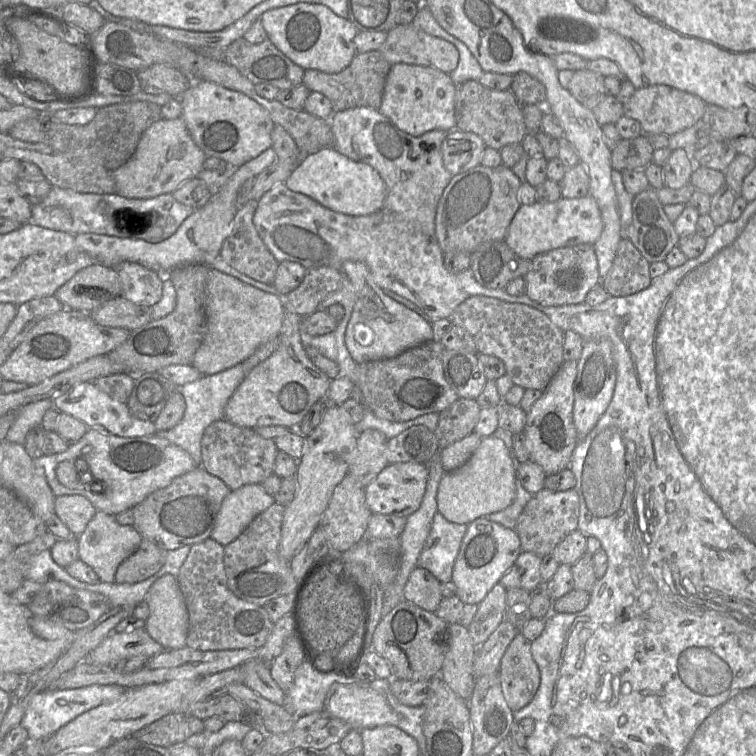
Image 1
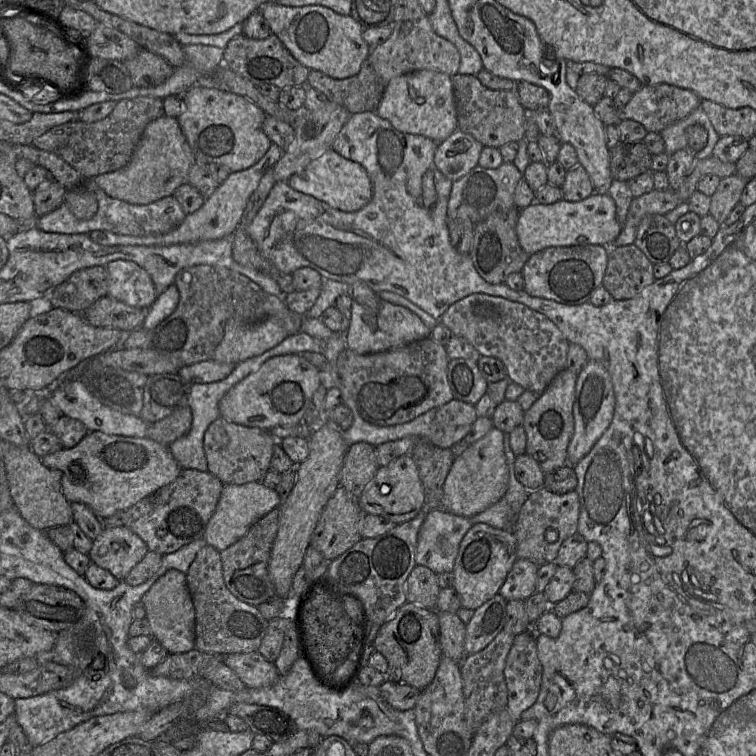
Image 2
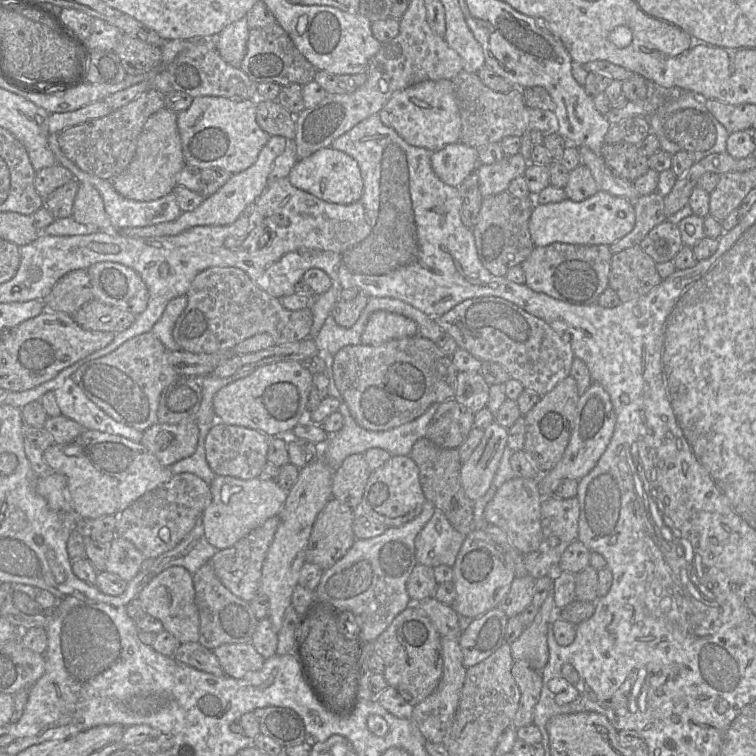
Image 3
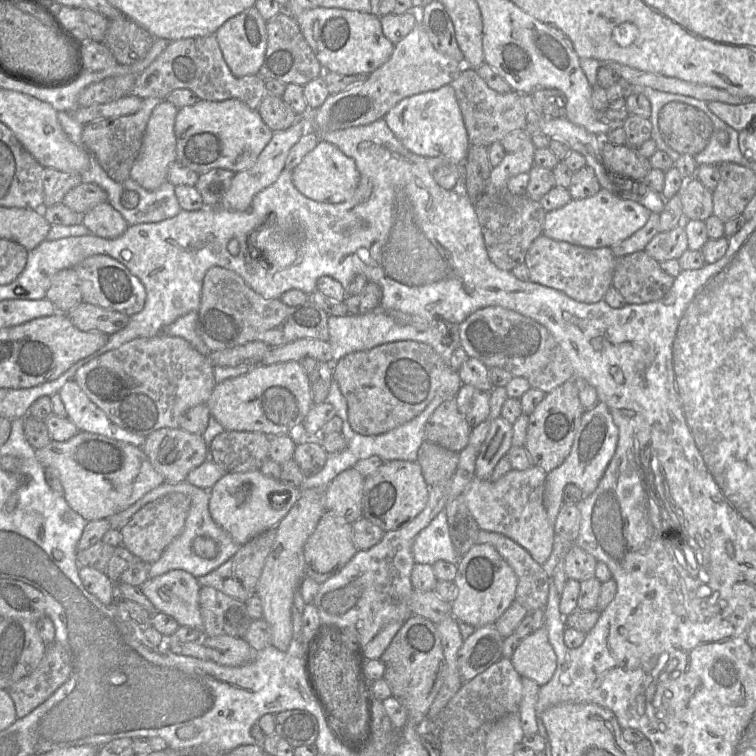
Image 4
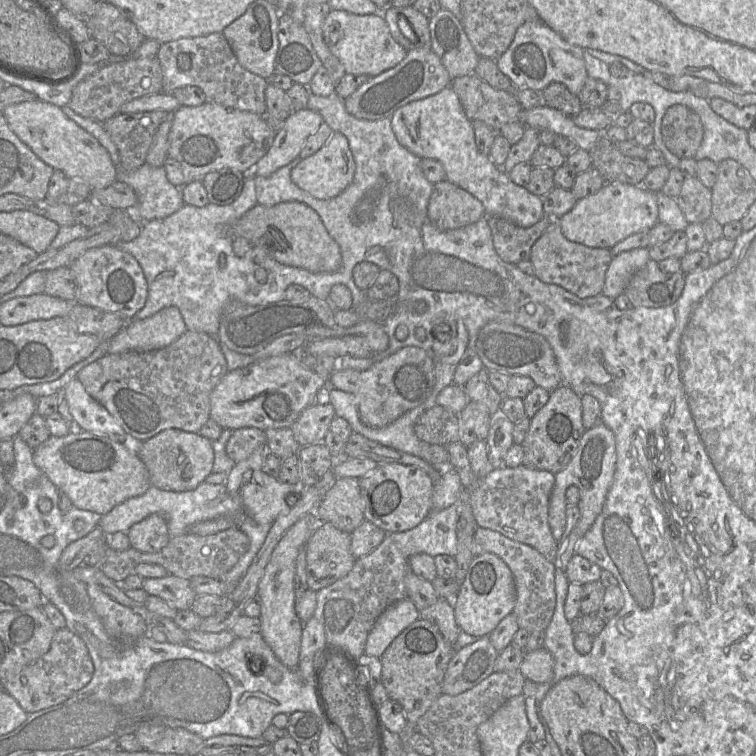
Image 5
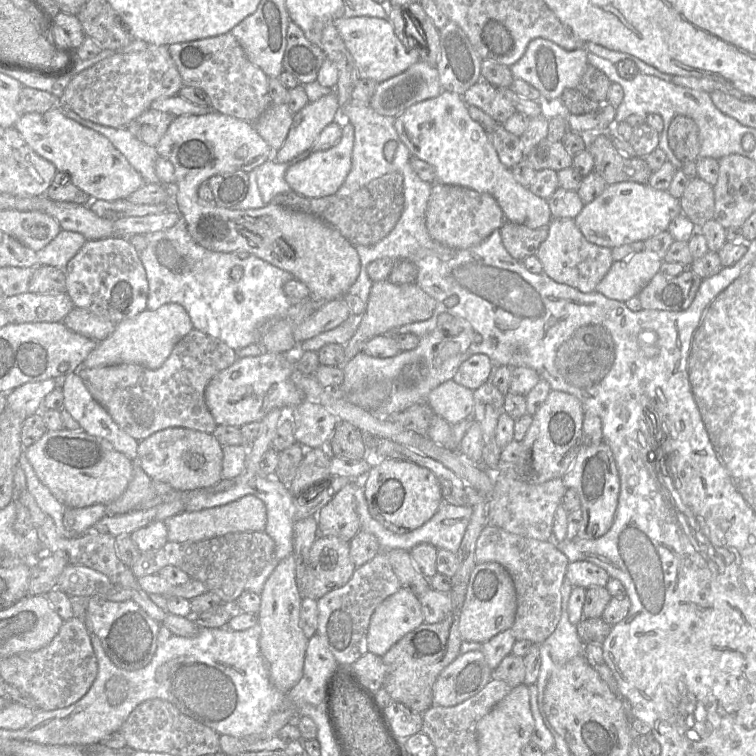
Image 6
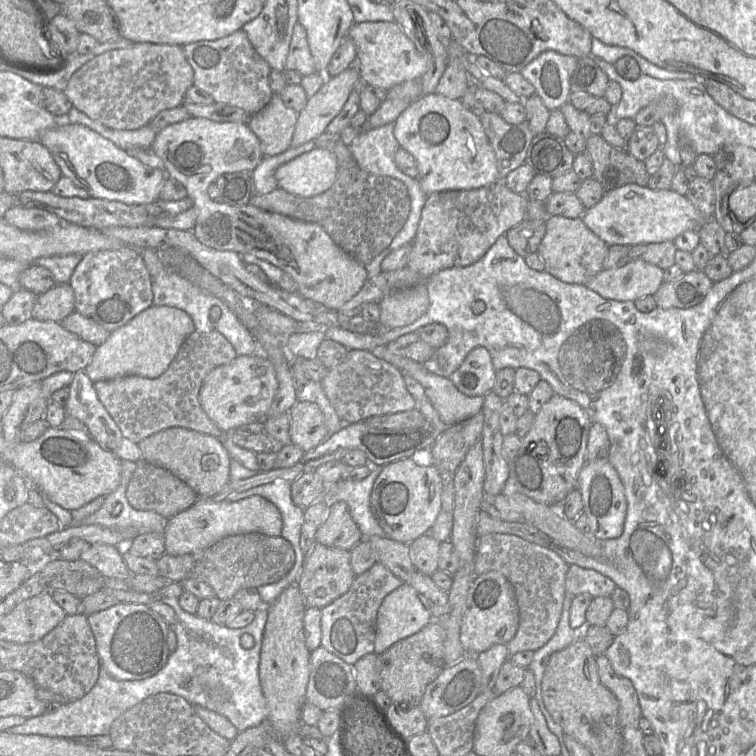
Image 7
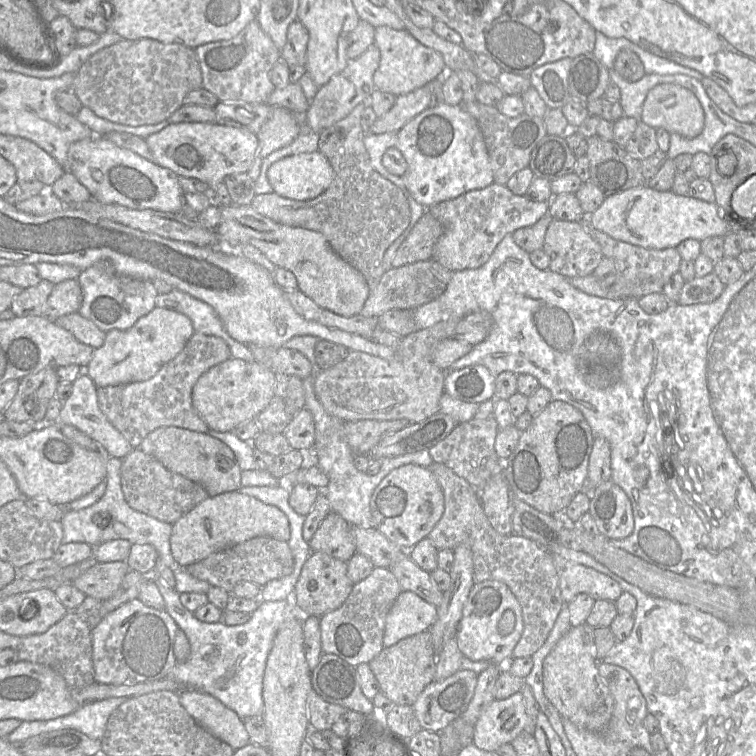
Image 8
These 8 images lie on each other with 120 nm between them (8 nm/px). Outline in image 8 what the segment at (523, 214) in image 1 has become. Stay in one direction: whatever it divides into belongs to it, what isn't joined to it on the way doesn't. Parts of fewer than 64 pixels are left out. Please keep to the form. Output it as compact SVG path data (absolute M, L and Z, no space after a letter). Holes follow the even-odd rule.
M647 185L606 197L600 207L587 217L586 223L589 228L597 229L615 240L653 249L676 248L687 239L702 241L713 236L724 237L730 232L716 203L707 203L688 195L680 196L672 190L657 191Z

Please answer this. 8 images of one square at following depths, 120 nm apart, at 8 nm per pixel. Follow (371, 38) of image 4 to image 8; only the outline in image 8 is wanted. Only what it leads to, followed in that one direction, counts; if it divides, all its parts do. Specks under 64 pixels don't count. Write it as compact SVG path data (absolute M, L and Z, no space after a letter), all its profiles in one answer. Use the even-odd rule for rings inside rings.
M387 26L375 28L374 45L380 51L380 62L373 75L376 89L401 96L421 88L447 72L443 57L435 50L418 42L406 29L395 30Z

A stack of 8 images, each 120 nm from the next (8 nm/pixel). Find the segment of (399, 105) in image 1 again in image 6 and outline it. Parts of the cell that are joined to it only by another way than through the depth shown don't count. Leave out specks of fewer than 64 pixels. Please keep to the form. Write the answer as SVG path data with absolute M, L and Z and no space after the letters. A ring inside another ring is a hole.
M442 91L435 98L424 100L407 108L395 117L394 128L401 142L416 157L430 164L436 174L436 183L461 186L492 195L505 216L506 222L531 229L548 226L553 219L547 199L533 194L518 183L501 163L490 136L468 112L462 96Z

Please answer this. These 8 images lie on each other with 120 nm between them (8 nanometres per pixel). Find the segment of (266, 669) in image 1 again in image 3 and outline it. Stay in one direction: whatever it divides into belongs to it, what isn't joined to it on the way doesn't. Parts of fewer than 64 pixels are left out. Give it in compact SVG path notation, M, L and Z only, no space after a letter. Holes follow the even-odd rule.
M252 643L222 644L212 651L225 675L235 679L260 670L266 661Z

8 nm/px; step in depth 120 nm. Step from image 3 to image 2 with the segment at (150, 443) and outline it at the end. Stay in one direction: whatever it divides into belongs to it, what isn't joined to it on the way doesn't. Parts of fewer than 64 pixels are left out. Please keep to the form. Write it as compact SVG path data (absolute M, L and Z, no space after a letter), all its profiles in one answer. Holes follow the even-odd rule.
M188 405L153 424L149 424L147 437L168 446L176 439L186 435L190 431L191 425L192 412Z

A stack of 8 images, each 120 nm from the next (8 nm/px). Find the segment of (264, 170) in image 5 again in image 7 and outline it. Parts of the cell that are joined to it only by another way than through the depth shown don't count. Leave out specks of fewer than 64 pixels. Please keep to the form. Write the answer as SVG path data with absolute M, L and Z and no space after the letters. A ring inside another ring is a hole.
M354 61L335 77L327 77L320 90L298 113L291 147L296 148L316 140L341 112L354 85L359 80L359 63Z

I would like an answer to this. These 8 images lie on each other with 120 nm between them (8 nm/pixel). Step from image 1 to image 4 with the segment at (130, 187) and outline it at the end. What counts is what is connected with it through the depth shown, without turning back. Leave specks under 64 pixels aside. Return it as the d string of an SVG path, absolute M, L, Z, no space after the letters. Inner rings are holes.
M164 100L153 110L148 121L140 153L130 172L130 178L147 190L156 190L164 184L168 180L170 166L177 161L175 122L178 110Z

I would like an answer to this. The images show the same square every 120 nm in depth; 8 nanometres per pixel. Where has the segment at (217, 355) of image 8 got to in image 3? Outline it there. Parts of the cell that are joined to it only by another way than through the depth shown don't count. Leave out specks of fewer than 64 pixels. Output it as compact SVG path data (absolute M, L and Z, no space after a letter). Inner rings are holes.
M152 332L143 333L127 340L109 354L83 364L71 377L107 415L144 432L158 422L161 393L179 377L169 363L168 352Z

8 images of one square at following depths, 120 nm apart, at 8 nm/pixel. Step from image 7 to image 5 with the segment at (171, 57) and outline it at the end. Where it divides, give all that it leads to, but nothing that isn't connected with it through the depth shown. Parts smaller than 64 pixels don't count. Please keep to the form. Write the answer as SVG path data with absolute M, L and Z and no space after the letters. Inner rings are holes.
M156 57L125 60L111 64L82 80L73 90L68 106L77 114L104 123L120 113L127 102L142 96L162 93L163 74Z

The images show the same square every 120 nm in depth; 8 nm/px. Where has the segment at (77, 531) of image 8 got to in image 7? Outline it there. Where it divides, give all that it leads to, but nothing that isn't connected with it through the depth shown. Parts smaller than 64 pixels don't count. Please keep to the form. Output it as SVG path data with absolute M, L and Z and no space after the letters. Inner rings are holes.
M121 461L119 486L115 491L106 495L99 510L85 518L80 524L95 524L111 529L120 529L120 532L125 536L124 544L126 546L135 537L142 534L164 534L169 519L153 511L134 509L127 500L127 487L136 467L136 462Z

